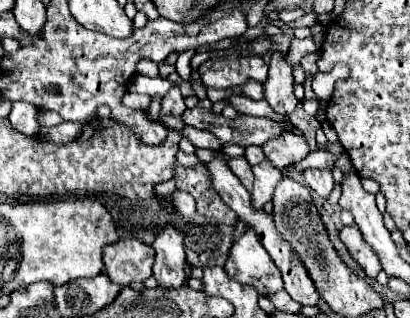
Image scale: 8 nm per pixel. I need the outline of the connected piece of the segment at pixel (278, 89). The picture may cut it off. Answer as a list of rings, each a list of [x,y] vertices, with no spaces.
[[[274,50],[268,62],[268,78],[264,82],[264,98],[280,114],[290,114],[298,106],[298,100],[292,92],[294,78],[292,66],[286,62],[286,56],[280,50]]]

